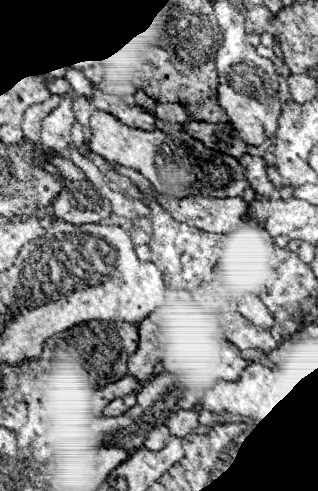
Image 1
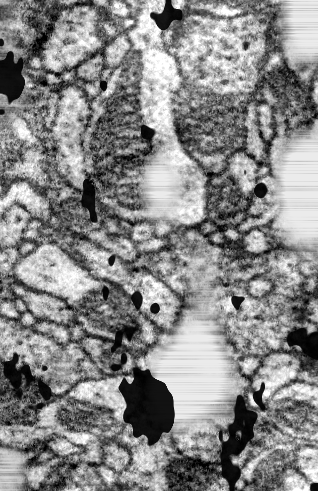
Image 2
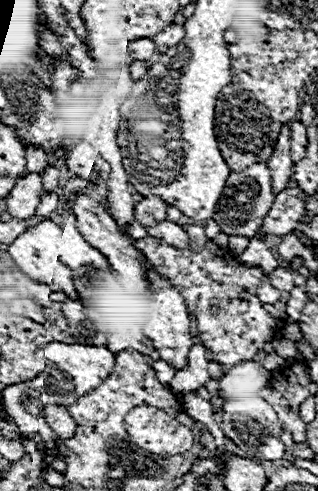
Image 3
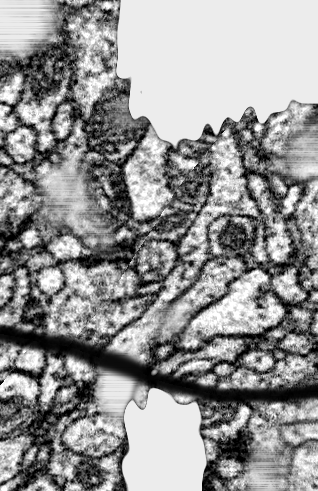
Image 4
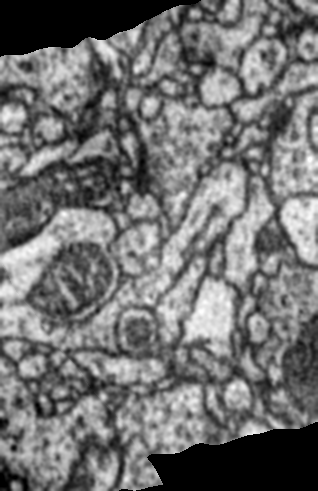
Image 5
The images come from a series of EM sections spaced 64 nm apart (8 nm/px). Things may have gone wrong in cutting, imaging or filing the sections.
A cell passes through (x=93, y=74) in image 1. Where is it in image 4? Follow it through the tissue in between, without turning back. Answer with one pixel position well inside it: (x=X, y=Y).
(x=299, y=318)

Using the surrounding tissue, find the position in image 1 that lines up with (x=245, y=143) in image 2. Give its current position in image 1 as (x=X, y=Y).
(x=126, y=375)

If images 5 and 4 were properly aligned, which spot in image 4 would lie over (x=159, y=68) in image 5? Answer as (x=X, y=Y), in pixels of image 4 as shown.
(x=14, y=303)

